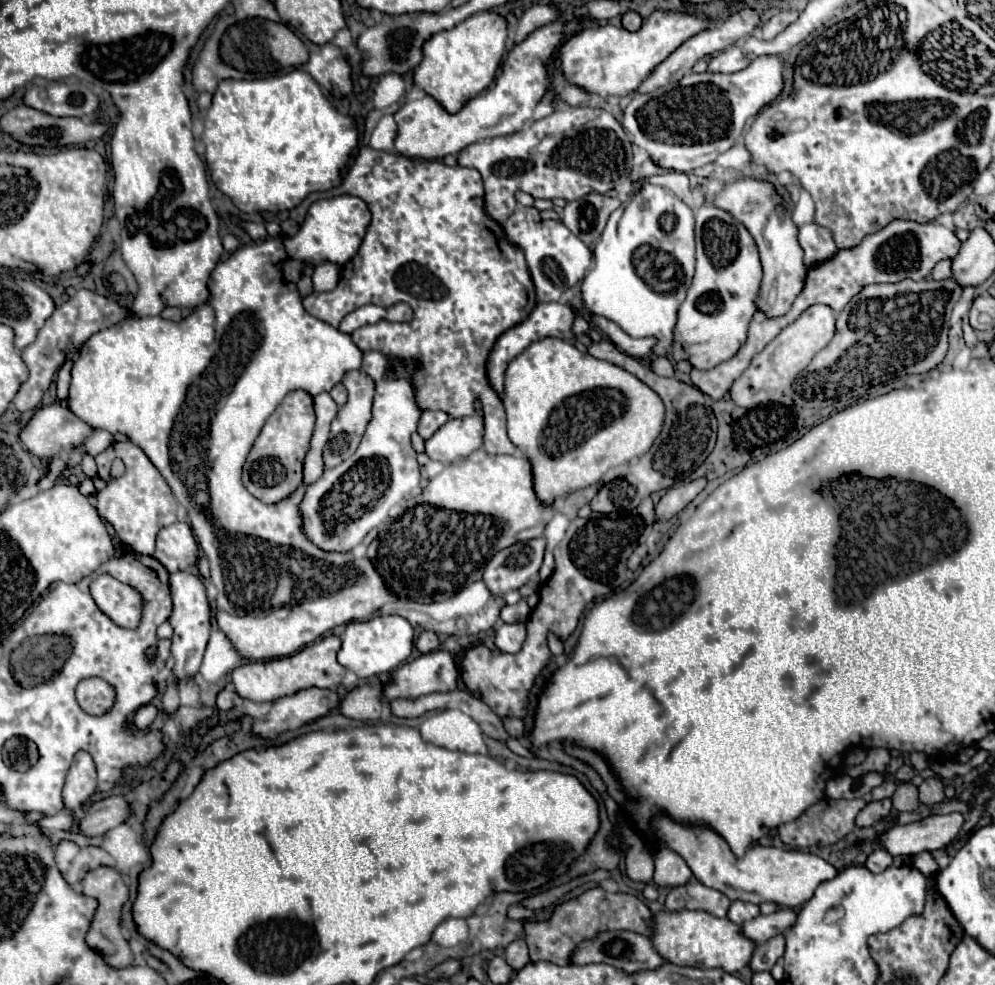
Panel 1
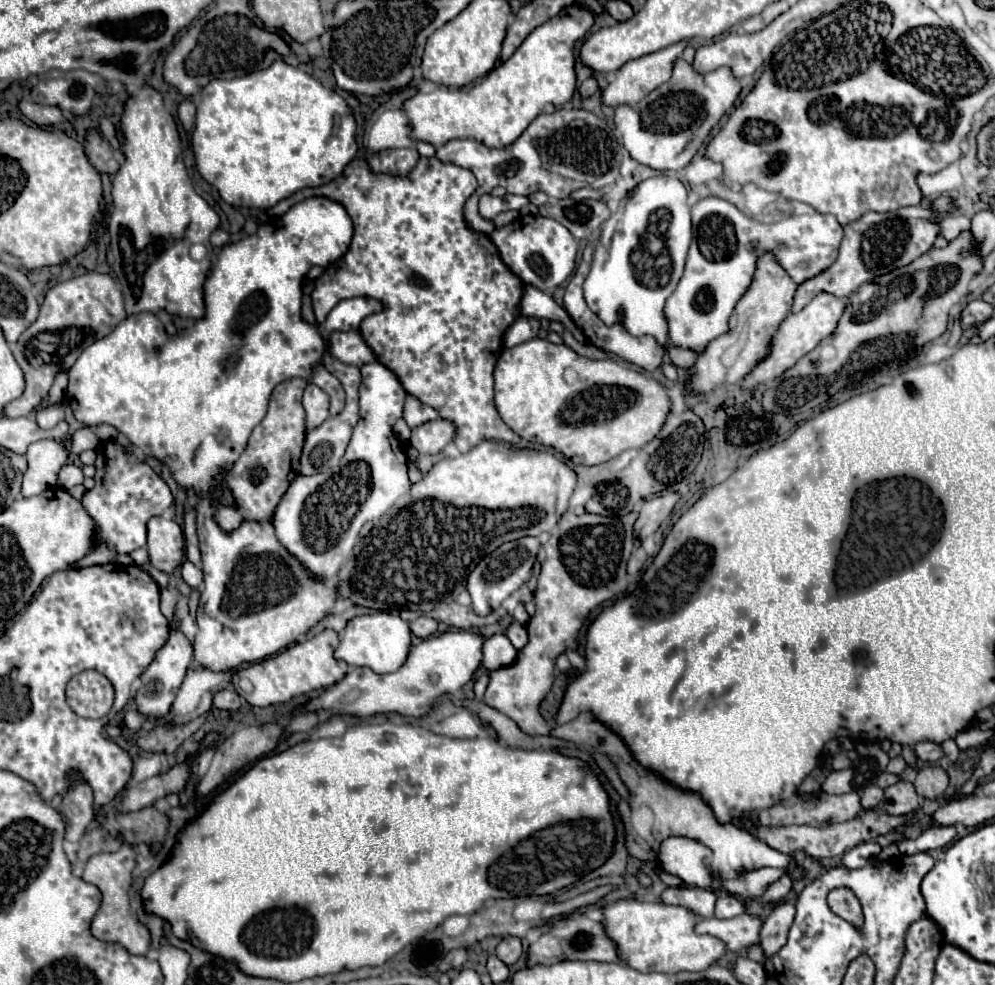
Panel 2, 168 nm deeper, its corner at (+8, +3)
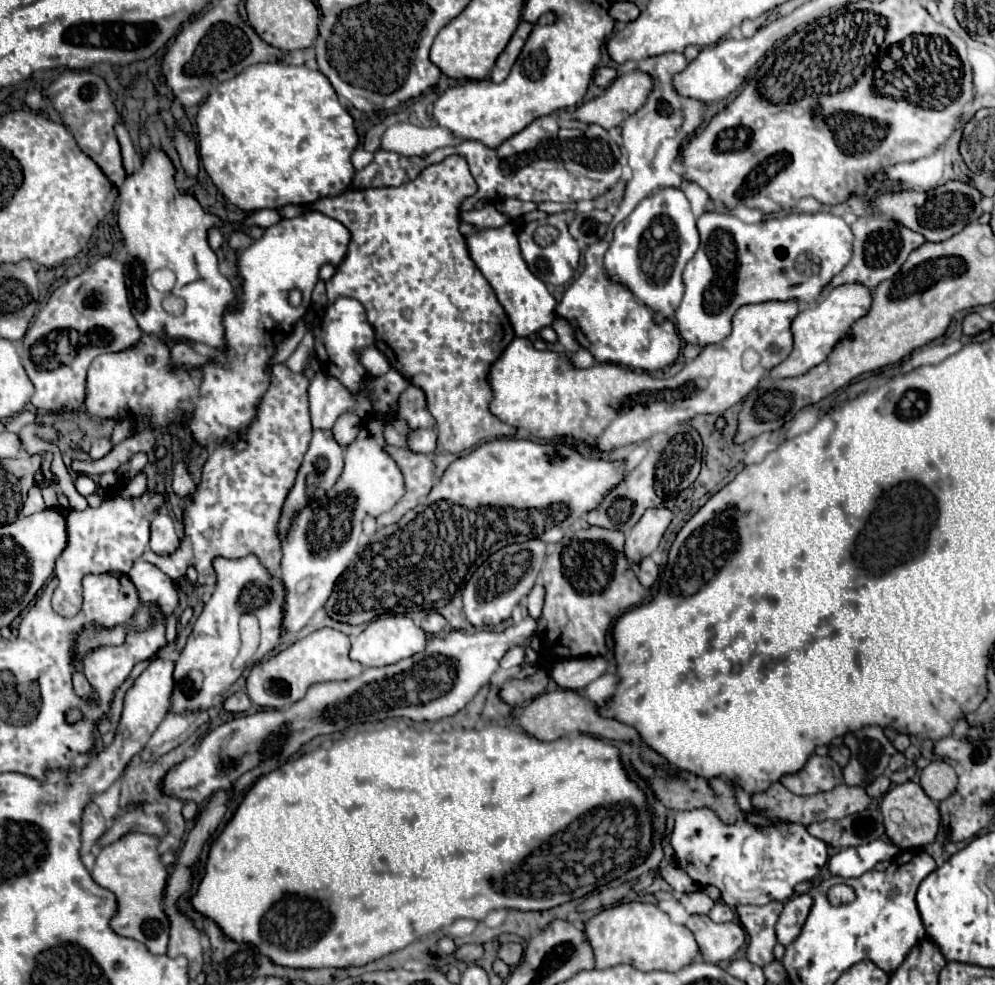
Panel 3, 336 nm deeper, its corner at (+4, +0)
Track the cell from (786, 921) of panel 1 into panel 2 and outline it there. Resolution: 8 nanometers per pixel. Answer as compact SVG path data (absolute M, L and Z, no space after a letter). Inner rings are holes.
M742 913L732 919L700 919L696 923L698 933L708 933L718 939L722 939L728 947L728 951L742 951L746 947L752 947L758 943L762 921L758 915Z

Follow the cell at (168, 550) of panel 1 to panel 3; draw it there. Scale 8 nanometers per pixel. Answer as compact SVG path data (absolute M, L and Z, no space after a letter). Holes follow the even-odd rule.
M156 514L150 522L150 548L160 556L168 556L178 548L178 536L170 516Z

